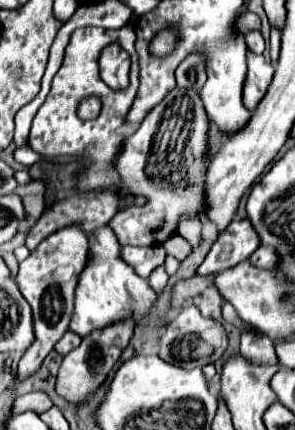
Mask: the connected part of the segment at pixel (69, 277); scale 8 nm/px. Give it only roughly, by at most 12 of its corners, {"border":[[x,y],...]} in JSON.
{"border":[[78,227],[46,237],[20,263],[36,339],[18,377],[38,371],[66,333],[88,257]]}

